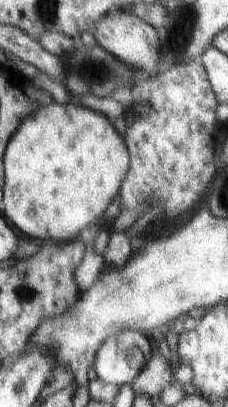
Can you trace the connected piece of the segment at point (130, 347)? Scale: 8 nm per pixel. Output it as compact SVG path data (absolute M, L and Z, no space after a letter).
M121 332L103 343L96 355L95 371L104 382L132 385L153 354L141 332Z

